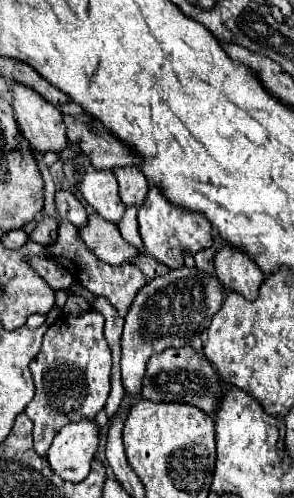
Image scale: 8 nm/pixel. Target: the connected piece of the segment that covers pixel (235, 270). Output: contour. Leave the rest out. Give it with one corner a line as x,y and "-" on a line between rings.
224,245
214,255
214,267
226,291
238,291
250,301
258,297
258,289
264,281
264,273
254,265
254,261
244,249

